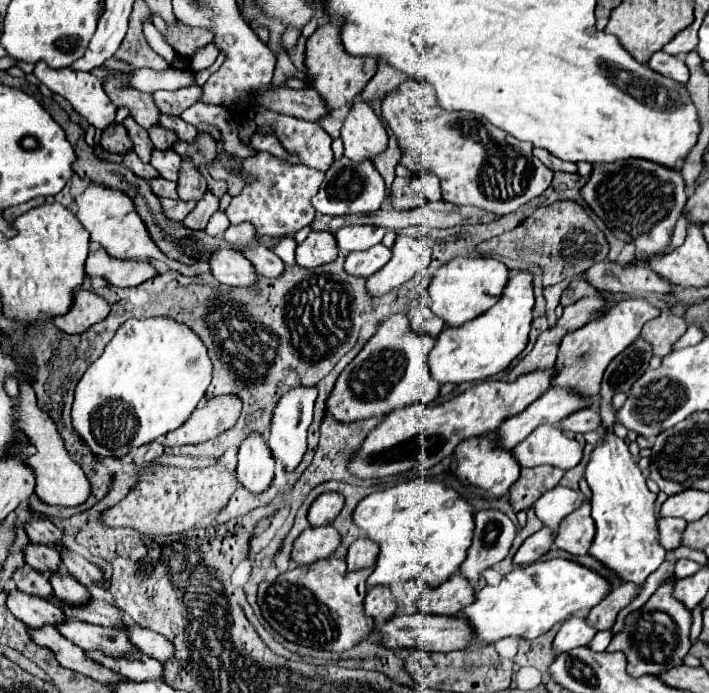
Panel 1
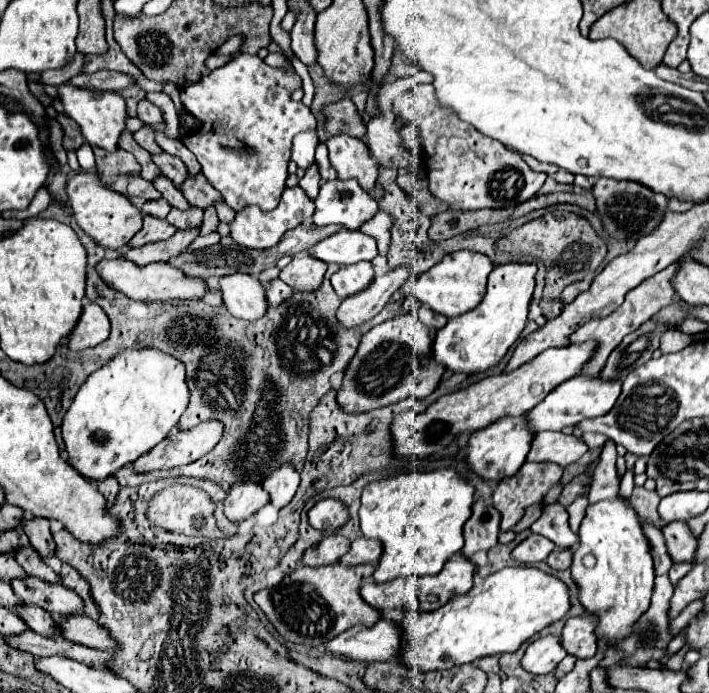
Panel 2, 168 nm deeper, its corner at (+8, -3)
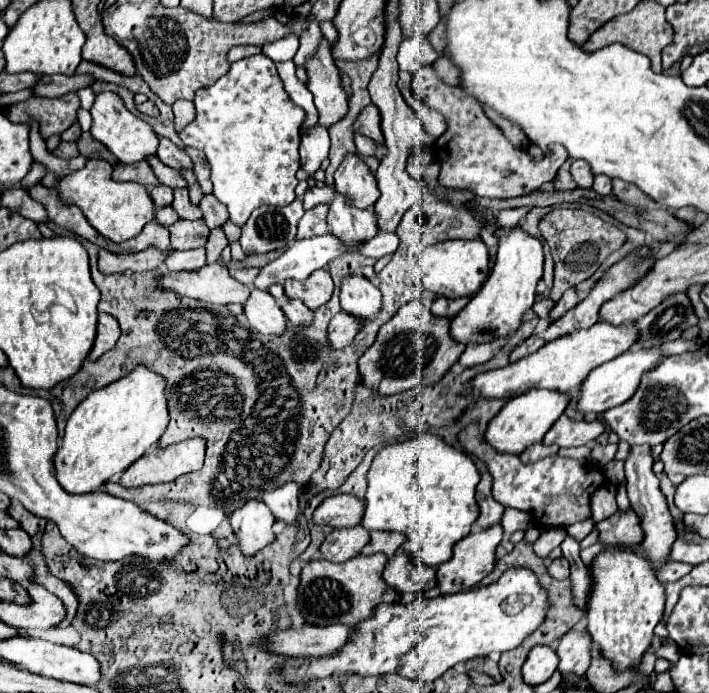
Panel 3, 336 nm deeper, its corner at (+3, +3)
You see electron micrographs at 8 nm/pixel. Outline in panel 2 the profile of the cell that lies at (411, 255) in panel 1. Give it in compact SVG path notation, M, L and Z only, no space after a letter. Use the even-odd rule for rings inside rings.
M408 265L396 271L388 271L384 277L376 277L368 289L342 301L342 305L336 311L336 319L340 321L340 325L344 325L344 329L354 329L370 321L374 315L382 311L392 293L400 289L408 277L410 277Z

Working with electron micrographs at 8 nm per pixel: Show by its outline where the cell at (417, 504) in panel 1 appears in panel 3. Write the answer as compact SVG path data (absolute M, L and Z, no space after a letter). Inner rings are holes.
M421 433L411 441L387 445L373 459L367 479L369 487L367 487L365 515L361 525L367 531L381 529L381 531L403 533L407 537L405 553L413 559L413 563L419 561L423 565L435 567L449 561L453 555L453 545L471 533L471 525L477 519L475 487L479 483L479 471L467 453L447 445L439 437L431 433Z

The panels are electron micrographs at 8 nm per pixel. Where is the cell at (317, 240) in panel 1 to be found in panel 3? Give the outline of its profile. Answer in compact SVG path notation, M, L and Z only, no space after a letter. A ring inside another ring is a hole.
M317 269L309 279L297 281L297 279L285 279L285 295L303 299L303 303L309 309L317 309L325 305L331 299L333 293L333 281L327 269Z

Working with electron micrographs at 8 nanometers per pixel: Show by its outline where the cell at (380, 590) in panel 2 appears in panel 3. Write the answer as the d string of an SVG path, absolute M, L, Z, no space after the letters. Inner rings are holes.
M403 547L387 561L383 581L397 593L423 593L435 587L435 569L411 563Z

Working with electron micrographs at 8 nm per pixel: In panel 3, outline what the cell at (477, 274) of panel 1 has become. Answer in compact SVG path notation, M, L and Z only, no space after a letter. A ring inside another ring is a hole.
M445 241L433 247L427 247L419 259L419 267L423 271L423 285L425 289L433 291L437 297L459 299L459 297L473 297L485 283L489 275L489 253L487 245L477 241Z

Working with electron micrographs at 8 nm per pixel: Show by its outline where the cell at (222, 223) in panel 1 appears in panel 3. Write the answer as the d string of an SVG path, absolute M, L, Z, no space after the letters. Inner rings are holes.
M205 247L193 249L193 251L175 251L165 261L169 271L185 271L185 269L197 269L205 265Z

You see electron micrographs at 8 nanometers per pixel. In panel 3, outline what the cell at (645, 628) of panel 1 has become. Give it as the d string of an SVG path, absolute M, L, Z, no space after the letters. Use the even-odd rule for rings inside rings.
M633 447L631 455L625 461L625 477L627 477L627 495L629 495L629 501L631 501L631 507L639 515L641 529L645 533L641 549L645 551L647 559L655 567L661 567L661 565L669 563L669 553L671 553L673 541L677 537L677 531L675 531L675 521L673 521L673 517L667 509L665 495L659 489L659 479L651 471L653 457L651 457L649 451L651 451L649 447Z

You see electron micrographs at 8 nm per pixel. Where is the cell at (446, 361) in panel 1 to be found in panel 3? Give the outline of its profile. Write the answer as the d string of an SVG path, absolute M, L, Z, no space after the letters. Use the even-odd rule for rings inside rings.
M521 229L499 231L499 255L481 291L451 319L451 337L457 343L491 343L513 335L523 323L523 315L535 303L535 287L543 275L543 245Z

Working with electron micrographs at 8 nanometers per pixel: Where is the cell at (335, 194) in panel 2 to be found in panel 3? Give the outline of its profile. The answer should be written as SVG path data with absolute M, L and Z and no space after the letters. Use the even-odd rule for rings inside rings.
M337 193L335 199L329 203L327 223L331 233L337 233L347 247L355 247L379 233L377 215L373 213L373 207L359 209L349 203L349 199L341 193Z

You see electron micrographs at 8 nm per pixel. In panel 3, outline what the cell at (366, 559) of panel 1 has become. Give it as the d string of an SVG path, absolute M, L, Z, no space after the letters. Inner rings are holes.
M371 531L369 543L361 549L361 555L373 555L373 553L385 553L387 557L393 557L395 551L405 543L405 535L401 533L389 533L389 531Z

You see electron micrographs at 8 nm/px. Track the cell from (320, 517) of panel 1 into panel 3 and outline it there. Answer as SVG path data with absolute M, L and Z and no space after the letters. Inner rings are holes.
M331 495L327 497L315 511L313 511L313 523L317 525L329 525L335 529L351 529L361 525L365 513L365 505L355 495Z

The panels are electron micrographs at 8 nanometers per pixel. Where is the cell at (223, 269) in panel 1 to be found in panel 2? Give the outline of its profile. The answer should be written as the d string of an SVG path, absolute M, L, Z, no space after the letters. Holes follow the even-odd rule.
M234 273L228 277L218 279L222 299L226 309L236 317L244 321L256 321L264 317L268 309L268 301L264 295L264 287L256 277Z

